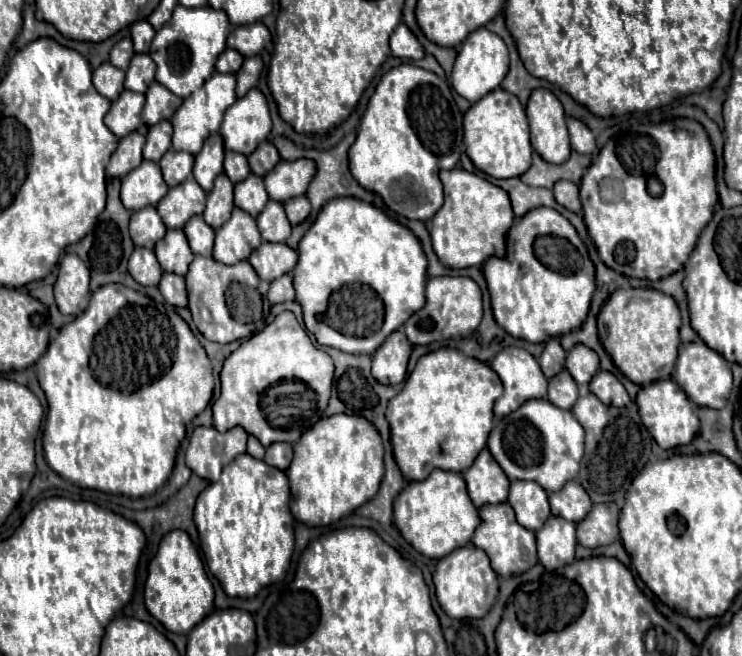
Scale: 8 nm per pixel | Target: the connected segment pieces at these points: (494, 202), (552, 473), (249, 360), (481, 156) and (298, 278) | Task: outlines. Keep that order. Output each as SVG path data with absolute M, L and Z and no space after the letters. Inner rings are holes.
M465 169L441 171L445 189L445 203L429 223L432 247L445 267L465 269L479 267L489 257L505 257L505 235L513 223L513 211L509 195L501 187L491 185L487 179L469 173Z
M531 399L511 415L495 421L487 447L511 481L535 481L547 493L555 493L577 477L583 437L585 431L571 411L559 409L545 399Z
M283 311L281 315L275 317L273 323L269 323L261 333L253 335L251 339L243 341L241 347L237 351L233 351L227 359L225 365L221 369L221 397L213 403L213 425L217 431L225 433L231 427L243 427L249 435L257 437L261 441L263 447L269 447L271 443L283 441L283 443L297 443L299 437L303 435L305 429L311 429L321 417L323 411L327 407L329 395L331 395L331 387L333 387L333 359L317 349L309 335L305 333L305 329L297 323L295 315L291 311ZM279 381L301 381L305 385L303 391L299 391L297 395L287 395L287 397L279 397L279 399L269 399L267 395L267 387L279 383Z
M491 91L481 101L477 101L463 119L465 129L465 151L473 165L489 177L495 179L511 179L523 175L531 167L531 143L529 143L529 125L525 117L525 109L521 107L515 95L507 91Z
M333 199L299 241L297 253L299 261L293 269L297 303L303 307L305 325L319 345L373 355L389 333L403 327L409 315L425 305L427 257L419 239L373 205L357 199ZM341 283L351 285L341 287Z

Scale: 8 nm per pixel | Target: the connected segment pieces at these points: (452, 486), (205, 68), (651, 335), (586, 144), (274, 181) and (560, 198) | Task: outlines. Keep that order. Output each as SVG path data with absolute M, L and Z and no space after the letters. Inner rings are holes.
M433 469L425 481L411 481L405 491L393 503L393 523L403 535L403 539L421 555L431 559L441 559L455 551L457 547L465 547L477 523L477 509L473 507L465 481L459 473Z
M177 5L171 21L161 27L151 43L151 59L157 65L155 81L165 85L173 95L185 99L195 89L199 89L213 73L219 55L227 49L227 35L231 31L231 23L225 11L213 11L213 7L181 7Z
M617 289L603 305L597 323L605 351L629 381L649 385L671 377L681 343L681 315L673 297L655 289Z
M567 119L567 127L569 127L569 137L571 137L571 147L577 153L593 153L595 151L595 137L593 133L577 119Z
M299 159L297 163L281 161L265 177L265 187L269 191L269 197L277 203L285 203L287 199L305 195L309 185L309 175L313 175L313 163L305 163L305 159Z
M557 181L553 187L553 195L557 203L561 203L565 209L573 213L581 213L581 201L579 201L579 187L571 181Z

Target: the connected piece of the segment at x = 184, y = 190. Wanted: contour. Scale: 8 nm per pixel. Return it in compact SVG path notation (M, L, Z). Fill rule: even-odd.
M189 177L181 187L171 187L165 199L157 205L157 213L161 215L167 229L183 229L183 225L193 217L205 211L205 191L199 183Z

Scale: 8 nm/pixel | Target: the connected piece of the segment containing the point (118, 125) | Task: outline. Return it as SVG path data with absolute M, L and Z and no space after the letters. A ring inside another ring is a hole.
M123 91L117 101L111 103L111 109L105 117L105 125L111 129L111 133L121 139L141 125L141 111L145 105L145 95L137 95L133 91Z

